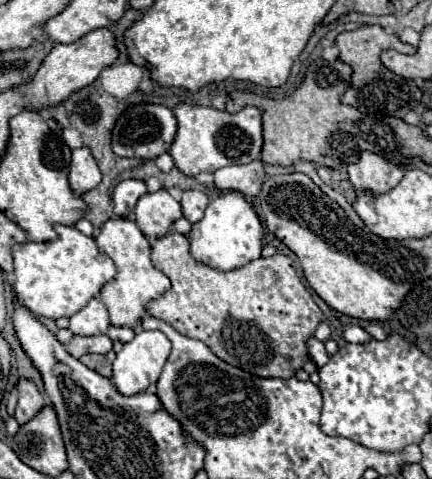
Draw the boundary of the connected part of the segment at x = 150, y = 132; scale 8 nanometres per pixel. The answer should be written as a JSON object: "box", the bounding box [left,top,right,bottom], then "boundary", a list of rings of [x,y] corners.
{"box":[111,103,177,159],"boundary":[[[153,103],[127,105],[127,109],[119,115],[119,119],[113,127],[111,147],[113,147],[113,153],[119,157],[155,159],[157,155],[169,151],[175,131],[177,131],[177,121],[175,121],[175,115],[171,113],[171,109],[167,109],[163,105],[153,105]]]}

